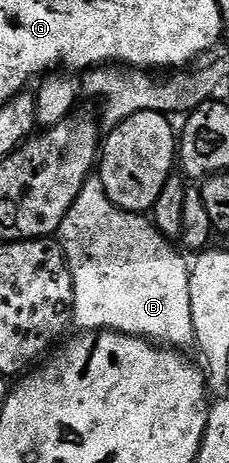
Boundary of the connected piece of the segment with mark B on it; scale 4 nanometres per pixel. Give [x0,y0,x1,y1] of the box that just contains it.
[58,179,195,351]

